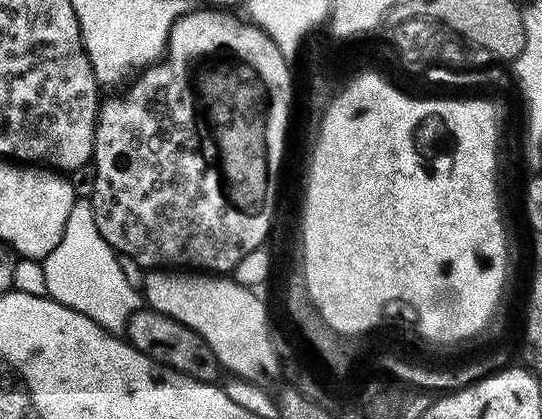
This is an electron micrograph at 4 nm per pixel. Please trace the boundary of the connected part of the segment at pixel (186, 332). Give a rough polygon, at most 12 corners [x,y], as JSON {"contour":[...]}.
{"contour":[[160,311],[129,317],[126,342],[154,363],[215,383],[221,368],[193,329]]}

